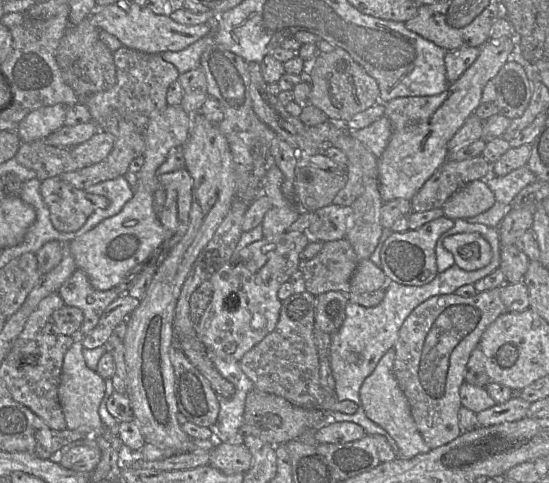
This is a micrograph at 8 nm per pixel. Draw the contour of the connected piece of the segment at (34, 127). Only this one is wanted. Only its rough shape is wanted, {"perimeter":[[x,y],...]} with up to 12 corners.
{"perimeter":[[67,106],[30,110],[19,123],[22,142],[44,140],[64,125]]}

